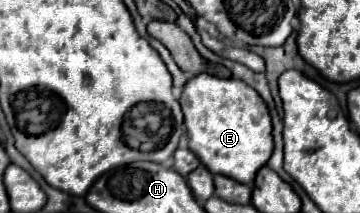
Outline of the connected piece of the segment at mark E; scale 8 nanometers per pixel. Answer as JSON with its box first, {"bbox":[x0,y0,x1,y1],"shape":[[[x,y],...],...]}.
{"bbox":[181,74,273,184],"shape":[[[209,74],[193,76],[181,94],[189,148],[213,174],[235,178],[241,184],[253,184],[257,172],[273,154],[273,124],[263,98],[245,82],[215,78]]]}

